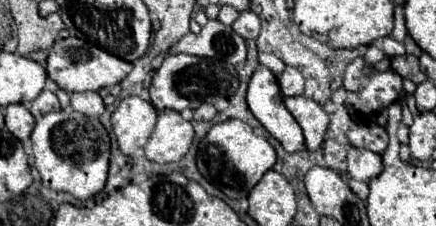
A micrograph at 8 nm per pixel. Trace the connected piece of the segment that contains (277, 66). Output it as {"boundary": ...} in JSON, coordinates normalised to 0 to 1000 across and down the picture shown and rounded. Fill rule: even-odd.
{"boundary":[[[594,235],[594,270],[599,270],[599,288],[608,288],[612,305],[622,305],[631,332],[644,332],[649,305],[654,305],[654,279],[649,279],[640,252],[622,243],[622,235]]]}

